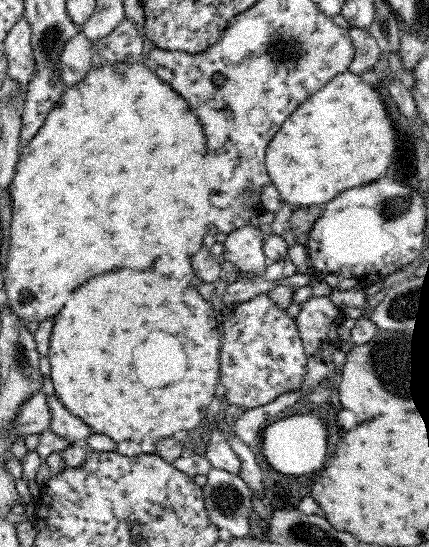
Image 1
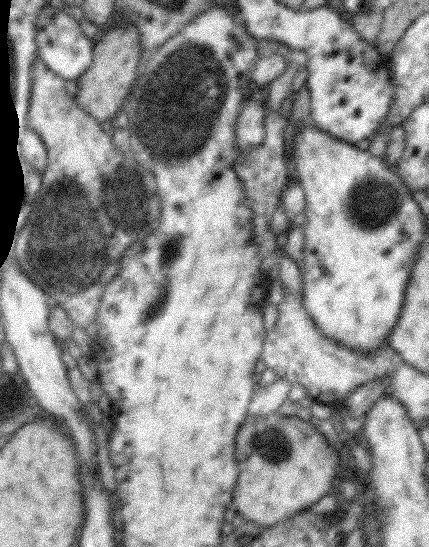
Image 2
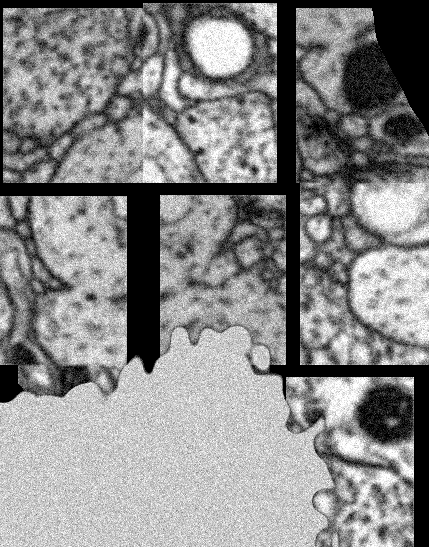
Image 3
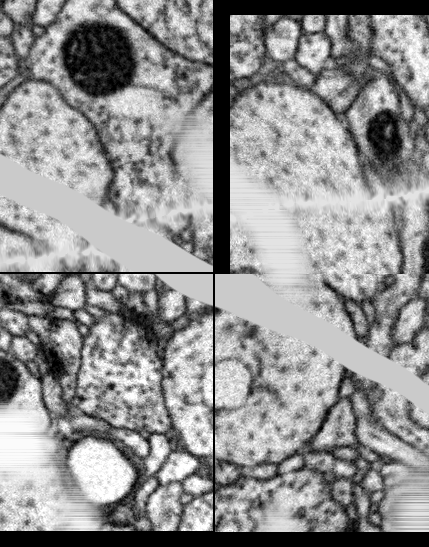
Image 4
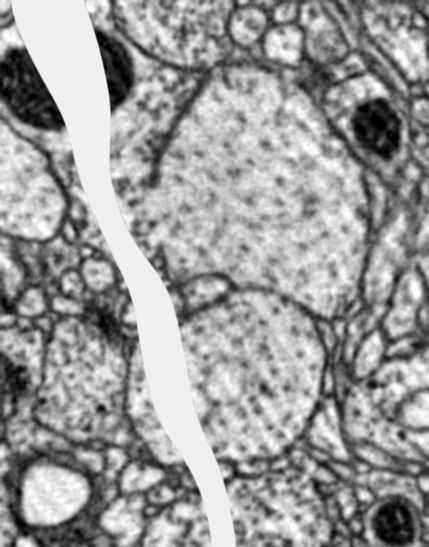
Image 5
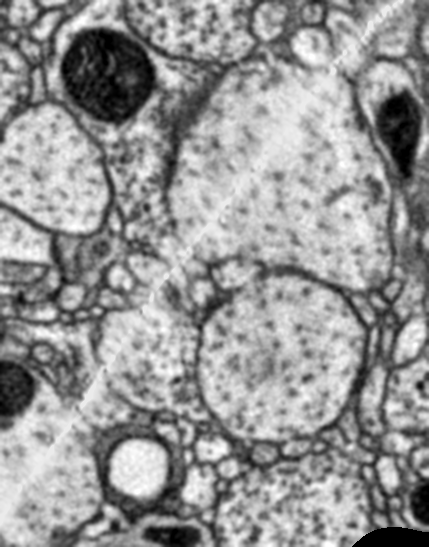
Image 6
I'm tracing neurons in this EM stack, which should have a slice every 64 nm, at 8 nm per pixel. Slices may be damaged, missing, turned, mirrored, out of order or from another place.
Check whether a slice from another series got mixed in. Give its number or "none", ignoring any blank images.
2

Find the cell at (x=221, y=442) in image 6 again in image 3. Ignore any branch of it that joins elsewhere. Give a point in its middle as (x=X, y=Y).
(x=146, y=86)

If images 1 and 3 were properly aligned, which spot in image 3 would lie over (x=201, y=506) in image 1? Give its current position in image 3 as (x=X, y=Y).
(x=121, y=40)

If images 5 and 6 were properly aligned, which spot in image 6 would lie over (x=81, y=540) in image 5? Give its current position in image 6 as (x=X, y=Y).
(x=165, y=512)

